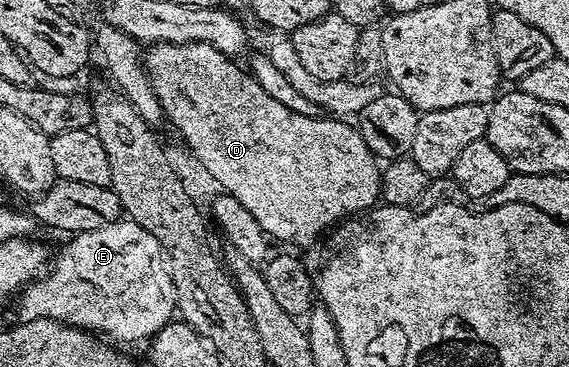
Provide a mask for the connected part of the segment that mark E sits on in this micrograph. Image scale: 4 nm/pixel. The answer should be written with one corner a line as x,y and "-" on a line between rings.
121,218
109,226
101,226
101,230
76,232
68,240
71,241
56,256
54,253
46,271
18,293
20,321
59,320
112,341
120,340
115,341
120,345
131,344
134,340
150,341
166,324
172,323
177,312
173,278
163,248
149,230
137,226
137,222

